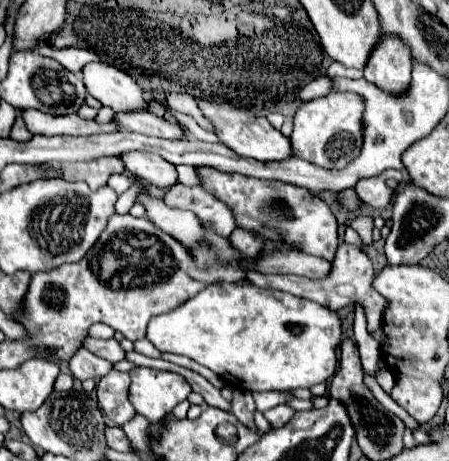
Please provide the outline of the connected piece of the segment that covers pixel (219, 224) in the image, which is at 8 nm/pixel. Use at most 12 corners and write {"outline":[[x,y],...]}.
{"outline":[[175,184],[169,208],[193,212],[207,230],[227,238],[231,210],[203,188]]}

